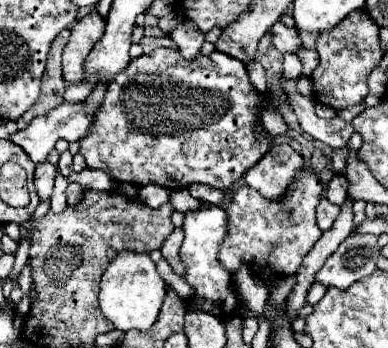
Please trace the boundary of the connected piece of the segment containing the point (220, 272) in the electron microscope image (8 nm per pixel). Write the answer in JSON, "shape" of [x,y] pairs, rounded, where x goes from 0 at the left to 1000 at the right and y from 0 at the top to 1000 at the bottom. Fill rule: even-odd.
{"shape":[[[521,589],[505,606],[485,606],[485,612],[474,612],[469,658],[474,658],[474,698],[464,710],[464,744],[479,761],[474,802],[500,830],[500,853],[490,871],[479,871],[479,882],[526,888],[557,911],[603,899],[603,888],[613,882],[619,865],[613,865],[613,848],[598,819],[598,790],[582,773],[572,773],[572,761],[562,761],[562,750],[557,750],[557,727],[562,727],[562,716],[577,693],[577,670],[582,670],[577,601],[567,601],[562,589]]]}

